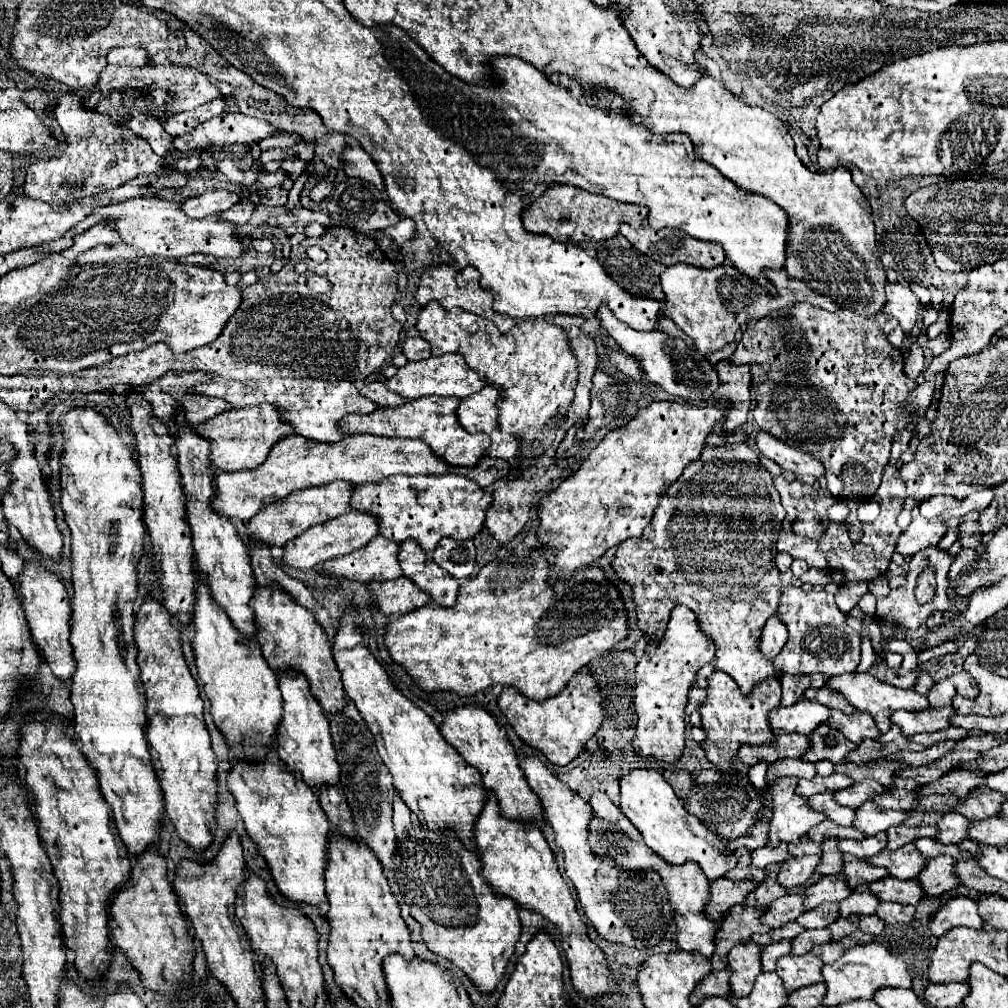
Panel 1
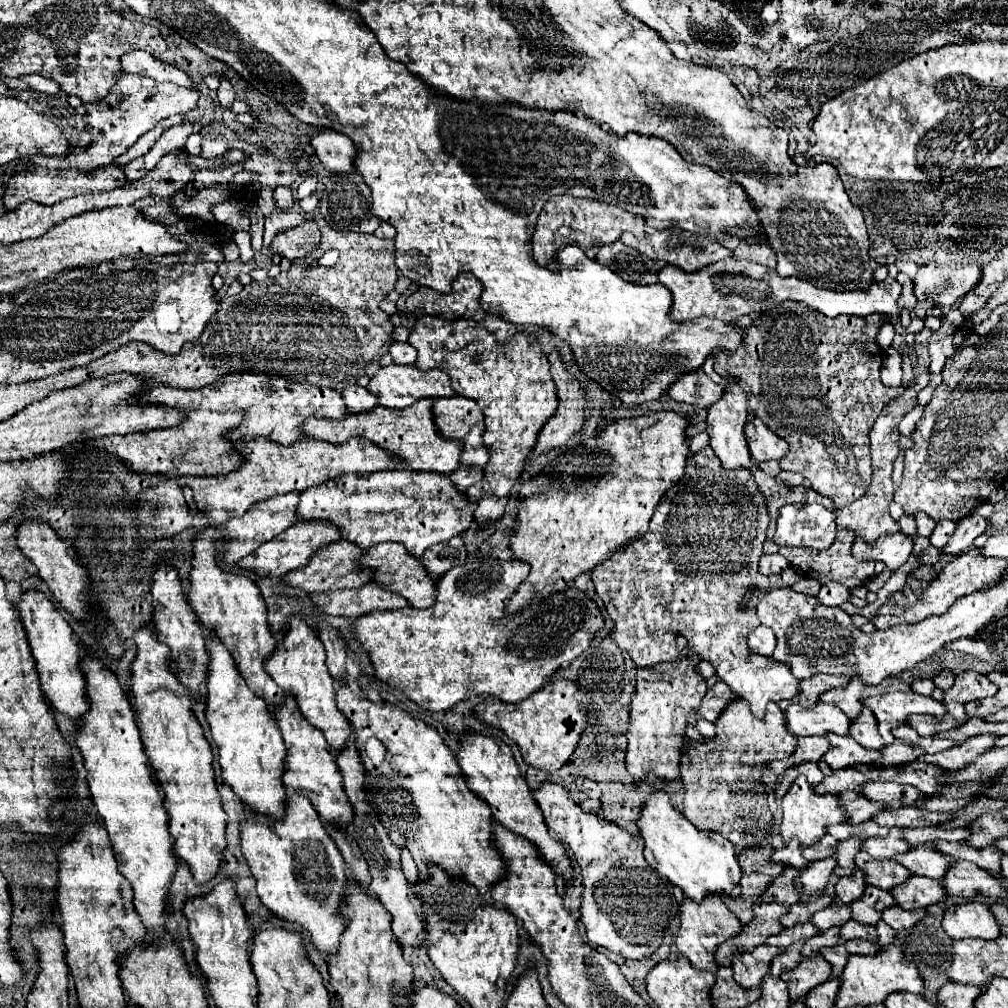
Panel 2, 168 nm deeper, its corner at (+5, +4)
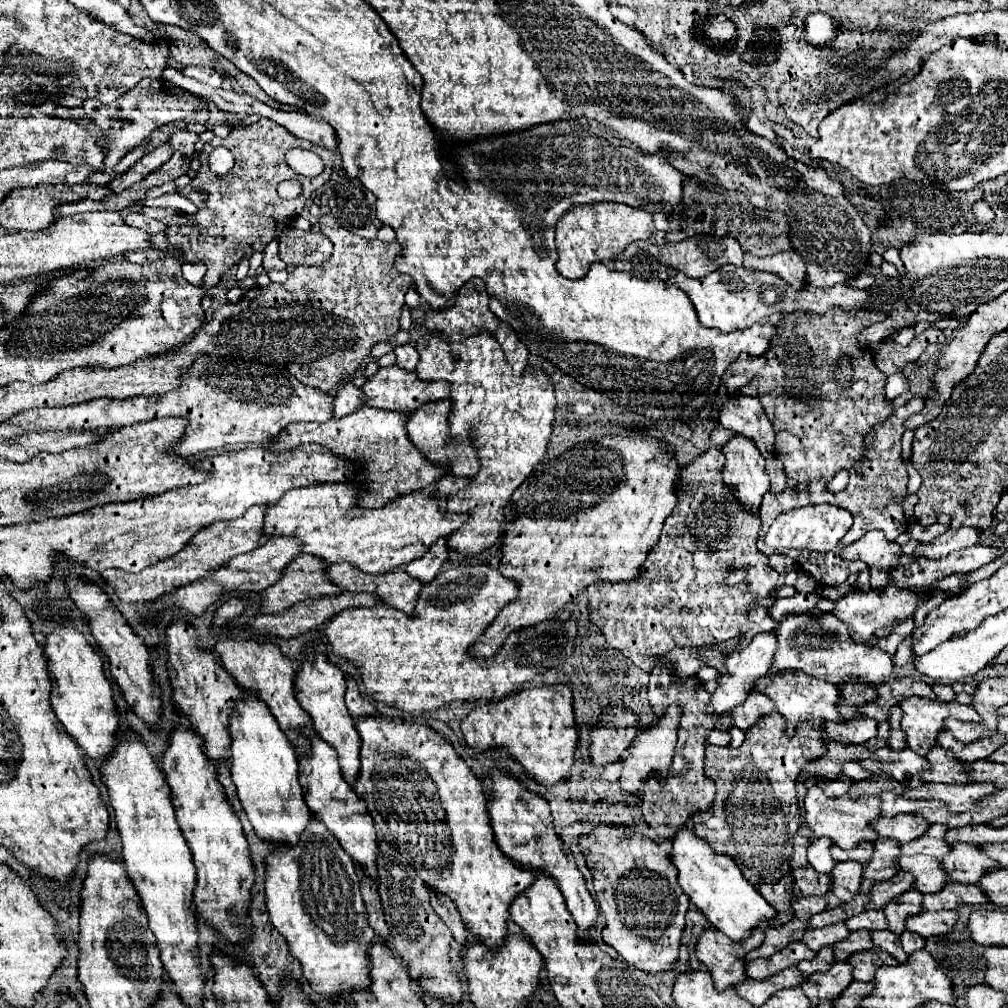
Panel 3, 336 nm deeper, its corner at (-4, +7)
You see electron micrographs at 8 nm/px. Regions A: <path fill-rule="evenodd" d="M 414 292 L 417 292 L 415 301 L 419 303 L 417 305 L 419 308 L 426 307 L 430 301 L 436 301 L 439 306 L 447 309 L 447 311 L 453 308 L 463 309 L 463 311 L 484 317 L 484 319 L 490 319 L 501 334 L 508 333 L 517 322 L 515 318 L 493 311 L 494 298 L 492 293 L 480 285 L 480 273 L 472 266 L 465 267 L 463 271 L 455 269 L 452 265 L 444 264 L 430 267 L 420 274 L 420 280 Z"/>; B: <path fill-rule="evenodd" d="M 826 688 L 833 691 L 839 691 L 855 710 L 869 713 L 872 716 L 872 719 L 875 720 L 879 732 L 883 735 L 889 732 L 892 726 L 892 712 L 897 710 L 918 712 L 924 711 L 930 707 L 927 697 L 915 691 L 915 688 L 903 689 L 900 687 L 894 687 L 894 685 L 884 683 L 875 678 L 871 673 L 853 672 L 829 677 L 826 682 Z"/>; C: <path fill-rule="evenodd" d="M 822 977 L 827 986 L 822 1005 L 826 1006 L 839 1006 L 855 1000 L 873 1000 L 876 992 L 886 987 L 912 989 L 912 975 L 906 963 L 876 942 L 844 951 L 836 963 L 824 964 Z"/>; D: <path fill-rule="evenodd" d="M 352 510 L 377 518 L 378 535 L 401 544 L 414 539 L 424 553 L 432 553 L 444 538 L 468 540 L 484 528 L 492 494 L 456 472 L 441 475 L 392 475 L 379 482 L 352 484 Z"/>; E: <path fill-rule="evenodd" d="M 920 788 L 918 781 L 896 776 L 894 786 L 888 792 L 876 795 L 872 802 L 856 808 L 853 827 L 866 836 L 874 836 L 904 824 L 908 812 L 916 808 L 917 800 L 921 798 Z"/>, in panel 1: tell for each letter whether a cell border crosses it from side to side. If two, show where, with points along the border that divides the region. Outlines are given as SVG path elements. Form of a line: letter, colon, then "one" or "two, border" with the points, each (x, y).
A: one
B: one
C: one
D: one
E: two, border (872, 802), (880, 806), (902, 809), (907, 812)

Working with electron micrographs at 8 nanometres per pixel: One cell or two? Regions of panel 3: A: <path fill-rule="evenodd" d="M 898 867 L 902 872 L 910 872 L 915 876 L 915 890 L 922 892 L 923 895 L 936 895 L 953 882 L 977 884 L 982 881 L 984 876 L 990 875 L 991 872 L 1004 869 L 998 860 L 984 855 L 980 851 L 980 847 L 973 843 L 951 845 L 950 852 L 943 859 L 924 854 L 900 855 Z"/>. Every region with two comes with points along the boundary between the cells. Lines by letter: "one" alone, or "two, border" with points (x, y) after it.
A: two, border (942, 859), (941, 863), (953, 881)

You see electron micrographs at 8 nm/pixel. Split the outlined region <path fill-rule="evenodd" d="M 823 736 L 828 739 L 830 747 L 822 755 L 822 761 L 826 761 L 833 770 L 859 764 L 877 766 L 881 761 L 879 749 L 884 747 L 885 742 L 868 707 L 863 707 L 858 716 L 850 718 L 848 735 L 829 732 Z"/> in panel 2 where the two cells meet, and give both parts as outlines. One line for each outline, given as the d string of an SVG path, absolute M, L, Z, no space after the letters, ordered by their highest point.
M863 707L858 716L850 718L848 735L866 749L879 750L885 745L880 732L878 732L876 718L868 707Z
M829 732L823 736L828 739L830 747L822 755L822 761L826 761L833 770L859 764L877 766L881 761L879 750L866 749L852 740L849 735L837 735Z

